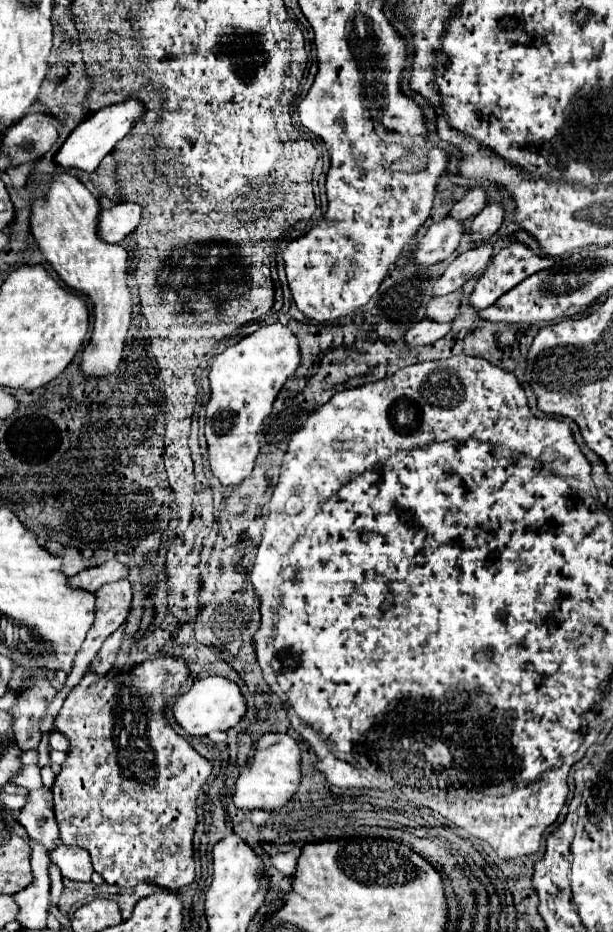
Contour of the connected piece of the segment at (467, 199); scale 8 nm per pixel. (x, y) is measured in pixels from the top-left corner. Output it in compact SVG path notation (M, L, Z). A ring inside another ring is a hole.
M473 187L453 209L451 215L457 217L459 221L465 221L473 215L477 215L487 203L487 189L485 187Z

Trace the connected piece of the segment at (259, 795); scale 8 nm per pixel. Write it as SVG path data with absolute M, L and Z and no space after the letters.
M283 733L263 735L255 745L255 755L241 769L241 775L235 783L233 803L239 809L255 811L255 809L281 809L285 807L301 785L301 749L299 743Z

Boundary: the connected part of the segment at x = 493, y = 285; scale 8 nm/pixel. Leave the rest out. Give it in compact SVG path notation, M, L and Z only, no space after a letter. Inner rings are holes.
M513 241L509 247L501 249L493 261L489 263L489 267L485 269L485 273L481 275L481 279L477 281L475 285L475 291L471 293L471 305L475 309L485 309L489 305L493 305L503 293L507 293L509 289L513 289L515 285L519 285L523 279L527 279L529 275L537 273L537 271L543 271L543 269L551 269L555 265L553 257L543 257L543 255L537 255L533 249L529 249L525 243L521 241Z

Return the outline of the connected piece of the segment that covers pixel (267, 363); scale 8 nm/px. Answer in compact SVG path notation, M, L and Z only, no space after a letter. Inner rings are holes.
M281 323L261 325L255 333L243 337L237 345L227 347L215 357L209 371L211 399L205 413L205 437L211 469L223 485L241 483L247 475L251 475L255 461L261 455L261 425L269 417L285 379L295 375L299 363L299 341L291 329Z

